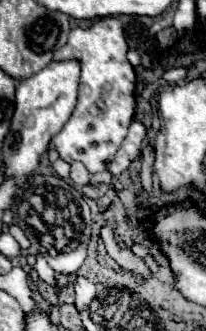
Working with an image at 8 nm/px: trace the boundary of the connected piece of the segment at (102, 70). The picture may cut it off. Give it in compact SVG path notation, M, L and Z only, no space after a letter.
M103 17L87 29L71 29L67 43L57 53L53 53L53 61L73 59L81 65L79 99L75 111L71 113L65 127L53 137L53 145L63 161L79 161L87 167L89 173L97 173L107 167L121 141L125 139L127 127L133 119L135 71L125 55L127 41L123 35L123 25L115 17Z

